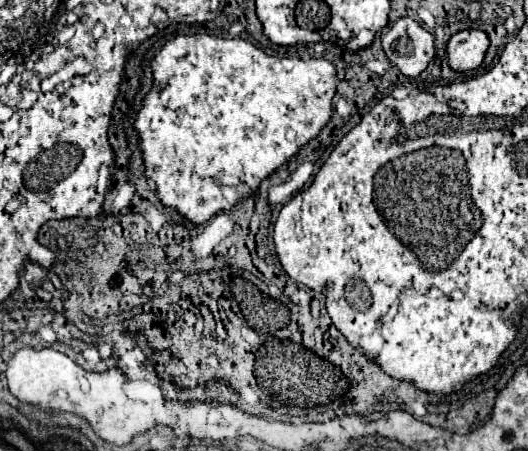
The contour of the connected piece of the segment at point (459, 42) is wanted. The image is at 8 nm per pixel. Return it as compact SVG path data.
M463 30L451 36L447 44L449 66L457 72L477 68L489 48L489 38L481 30Z

